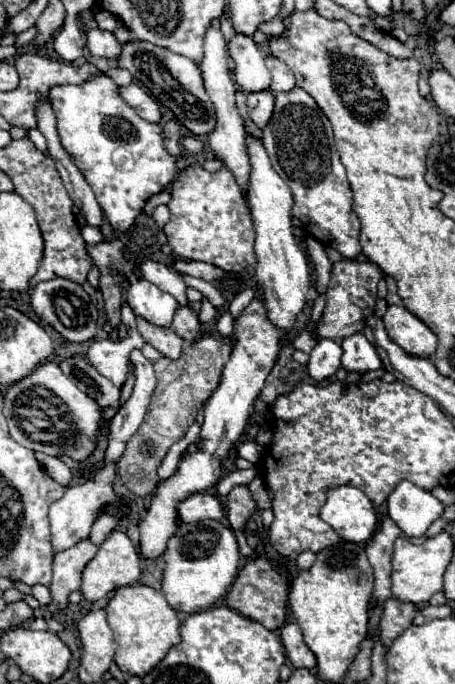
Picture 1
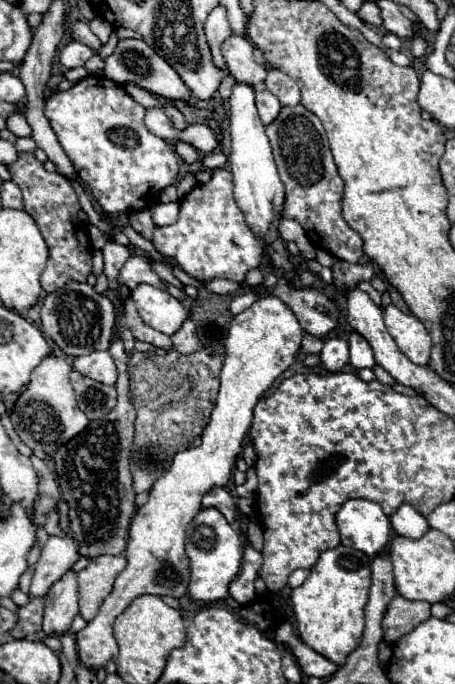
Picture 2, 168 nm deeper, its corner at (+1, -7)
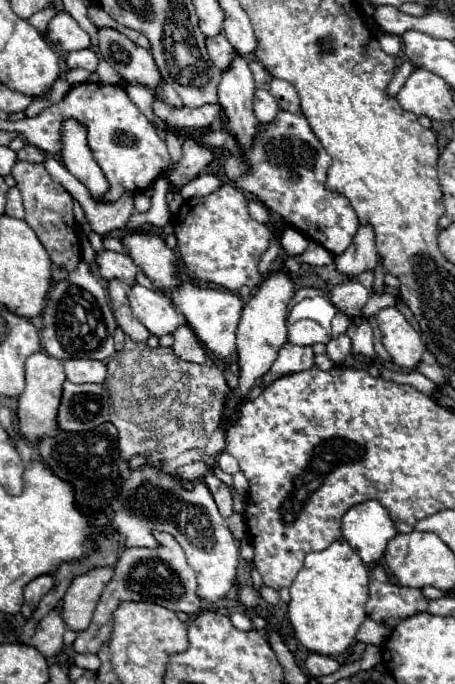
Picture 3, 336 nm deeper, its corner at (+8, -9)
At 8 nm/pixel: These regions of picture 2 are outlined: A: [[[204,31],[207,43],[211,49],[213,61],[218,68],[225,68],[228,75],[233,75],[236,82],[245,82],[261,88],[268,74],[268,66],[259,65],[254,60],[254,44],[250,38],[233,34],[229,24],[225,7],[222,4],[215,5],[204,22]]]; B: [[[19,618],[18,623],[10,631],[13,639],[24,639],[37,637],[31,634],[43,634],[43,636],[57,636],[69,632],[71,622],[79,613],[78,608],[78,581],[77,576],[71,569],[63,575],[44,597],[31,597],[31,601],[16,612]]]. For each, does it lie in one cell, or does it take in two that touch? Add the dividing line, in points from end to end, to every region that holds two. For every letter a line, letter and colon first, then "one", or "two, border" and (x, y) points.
A: two, border (232, 33), (220, 45), (225, 67)
B: two, border (44, 597), (43, 615), (41, 633)

